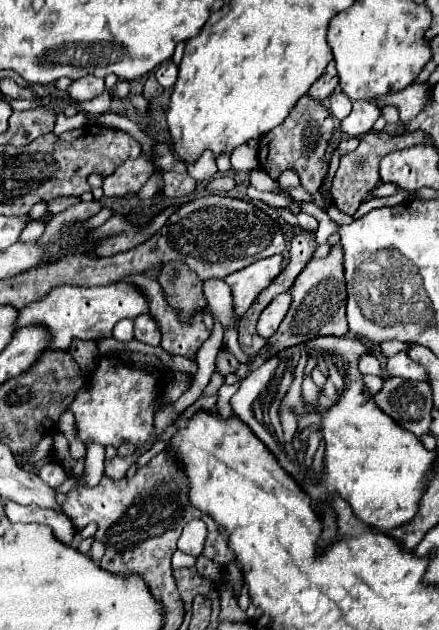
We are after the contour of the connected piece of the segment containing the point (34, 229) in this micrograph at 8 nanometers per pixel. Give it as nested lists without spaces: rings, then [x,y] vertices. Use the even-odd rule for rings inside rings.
[[[47,212],[43,218],[31,220],[29,226],[27,226],[27,230],[21,234],[21,240],[25,240],[25,242],[35,242],[37,238],[41,238],[41,234],[45,232],[45,226],[47,226],[47,222],[49,222],[51,218],[53,218],[53,214]]]

